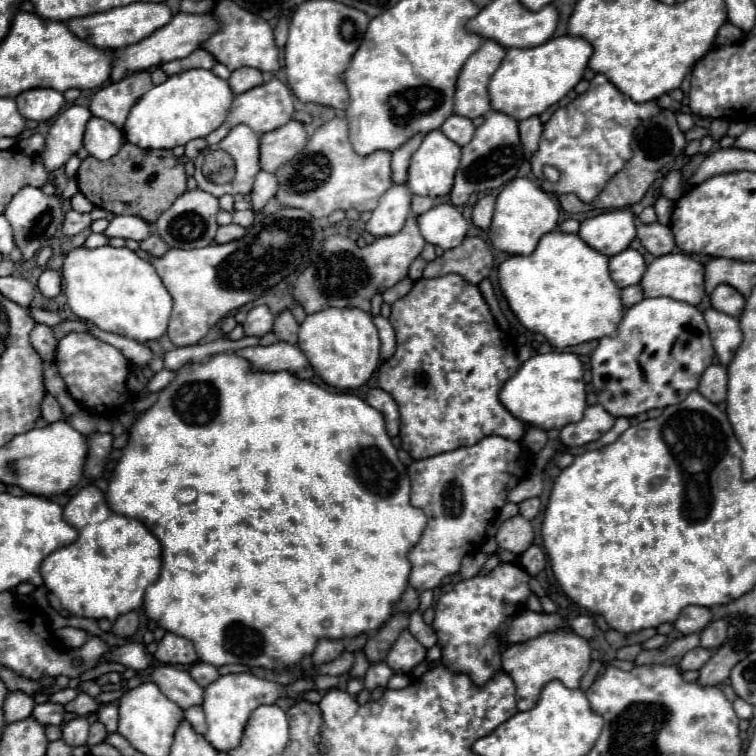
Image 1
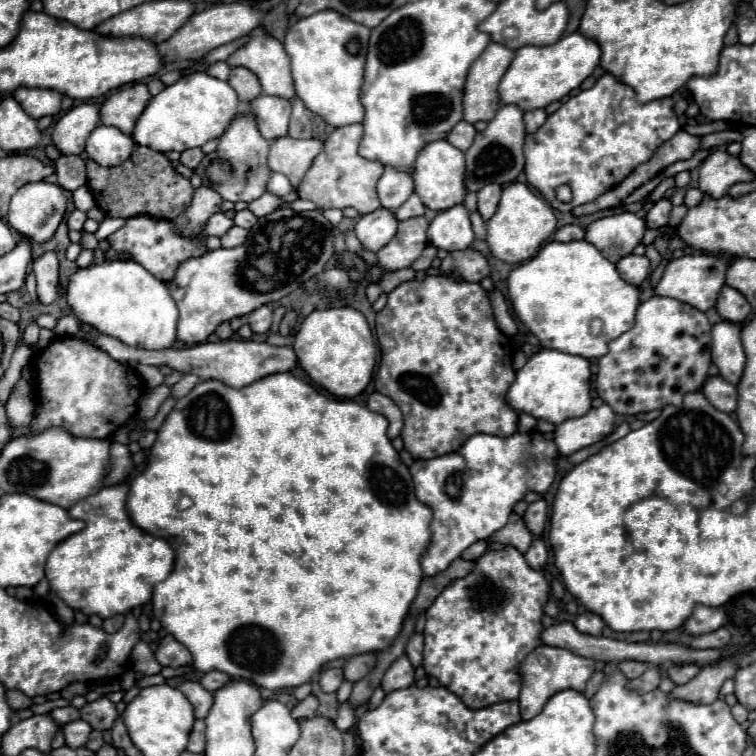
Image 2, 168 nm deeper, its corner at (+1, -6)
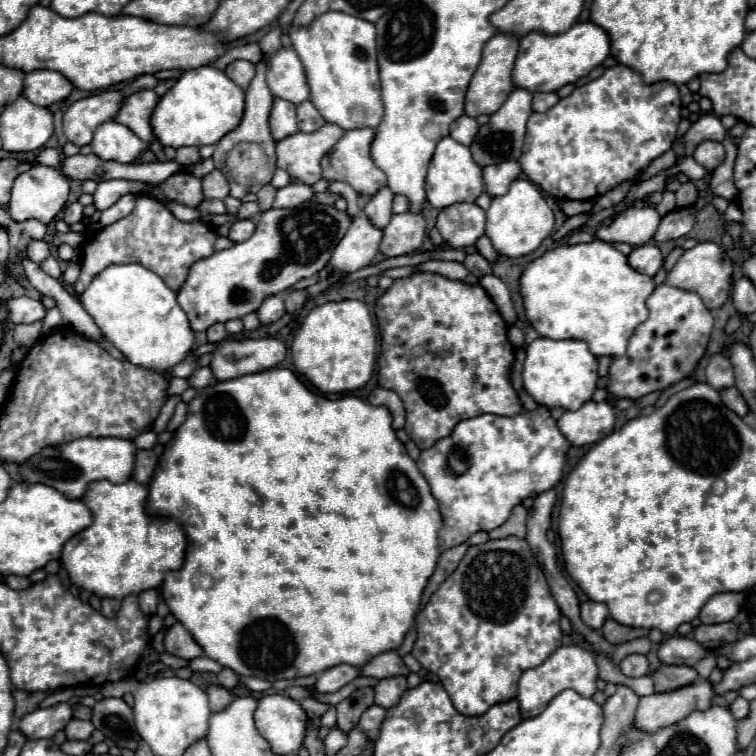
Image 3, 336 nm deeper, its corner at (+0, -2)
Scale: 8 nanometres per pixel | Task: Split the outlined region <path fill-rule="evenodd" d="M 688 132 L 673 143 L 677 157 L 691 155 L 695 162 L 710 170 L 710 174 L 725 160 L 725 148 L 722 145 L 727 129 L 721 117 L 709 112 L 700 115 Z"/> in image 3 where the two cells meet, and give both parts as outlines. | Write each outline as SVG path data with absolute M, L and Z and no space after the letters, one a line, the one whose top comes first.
M713 112L700 115L691 125L688 132L673 143L677 157L692 155L694 147L698 146L699 142L715 140L722 143L727 136L727 129L721 122L721 117Z
M704 140L704 142L699 142L698 146L694 147L691 156L695 162L698 162L698 164L710 170L711 174L714 173L714 170L725 160L724 149L721 142Z

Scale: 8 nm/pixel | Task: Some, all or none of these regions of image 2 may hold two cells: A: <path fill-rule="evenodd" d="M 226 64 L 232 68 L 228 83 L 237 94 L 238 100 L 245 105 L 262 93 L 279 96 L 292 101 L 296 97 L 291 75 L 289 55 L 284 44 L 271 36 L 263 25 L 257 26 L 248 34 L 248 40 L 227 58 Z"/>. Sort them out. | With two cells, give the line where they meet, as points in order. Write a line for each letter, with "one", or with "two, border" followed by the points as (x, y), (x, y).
A: two, border (232, 69), (237, 66), (246, 67), (257, 78), (262, 92)

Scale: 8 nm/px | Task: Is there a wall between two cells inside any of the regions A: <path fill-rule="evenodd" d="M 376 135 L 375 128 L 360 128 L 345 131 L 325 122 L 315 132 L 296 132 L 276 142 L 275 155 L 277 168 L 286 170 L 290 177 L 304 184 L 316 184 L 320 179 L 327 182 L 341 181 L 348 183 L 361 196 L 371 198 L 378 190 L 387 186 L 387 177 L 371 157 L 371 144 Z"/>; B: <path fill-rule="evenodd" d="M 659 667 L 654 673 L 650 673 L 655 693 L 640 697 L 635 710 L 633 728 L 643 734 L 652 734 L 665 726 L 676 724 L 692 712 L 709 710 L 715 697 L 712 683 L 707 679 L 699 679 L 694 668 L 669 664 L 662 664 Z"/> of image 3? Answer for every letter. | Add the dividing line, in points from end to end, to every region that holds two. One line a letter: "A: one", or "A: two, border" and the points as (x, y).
A: two, border (345, 131), (320, 161), (323, 178)
B: two, border (699, 679), (671, 691), (655, 693)

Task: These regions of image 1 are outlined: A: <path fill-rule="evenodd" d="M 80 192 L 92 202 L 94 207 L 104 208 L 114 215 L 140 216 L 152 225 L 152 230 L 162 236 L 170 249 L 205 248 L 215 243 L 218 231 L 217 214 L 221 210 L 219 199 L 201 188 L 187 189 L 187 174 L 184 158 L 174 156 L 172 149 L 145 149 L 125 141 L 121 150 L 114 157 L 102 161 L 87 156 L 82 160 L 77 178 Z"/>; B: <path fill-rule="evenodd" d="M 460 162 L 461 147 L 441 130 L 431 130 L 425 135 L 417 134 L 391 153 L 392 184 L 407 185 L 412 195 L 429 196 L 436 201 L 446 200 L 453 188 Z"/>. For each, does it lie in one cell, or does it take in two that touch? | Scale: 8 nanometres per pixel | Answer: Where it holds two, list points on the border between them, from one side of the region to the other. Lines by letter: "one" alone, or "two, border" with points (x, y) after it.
A: two, border (187, 191), (184, 191), (157, 218), (152, 226)
B: two, border (424, 135), (409, 160), (406, 173), (407, 184)

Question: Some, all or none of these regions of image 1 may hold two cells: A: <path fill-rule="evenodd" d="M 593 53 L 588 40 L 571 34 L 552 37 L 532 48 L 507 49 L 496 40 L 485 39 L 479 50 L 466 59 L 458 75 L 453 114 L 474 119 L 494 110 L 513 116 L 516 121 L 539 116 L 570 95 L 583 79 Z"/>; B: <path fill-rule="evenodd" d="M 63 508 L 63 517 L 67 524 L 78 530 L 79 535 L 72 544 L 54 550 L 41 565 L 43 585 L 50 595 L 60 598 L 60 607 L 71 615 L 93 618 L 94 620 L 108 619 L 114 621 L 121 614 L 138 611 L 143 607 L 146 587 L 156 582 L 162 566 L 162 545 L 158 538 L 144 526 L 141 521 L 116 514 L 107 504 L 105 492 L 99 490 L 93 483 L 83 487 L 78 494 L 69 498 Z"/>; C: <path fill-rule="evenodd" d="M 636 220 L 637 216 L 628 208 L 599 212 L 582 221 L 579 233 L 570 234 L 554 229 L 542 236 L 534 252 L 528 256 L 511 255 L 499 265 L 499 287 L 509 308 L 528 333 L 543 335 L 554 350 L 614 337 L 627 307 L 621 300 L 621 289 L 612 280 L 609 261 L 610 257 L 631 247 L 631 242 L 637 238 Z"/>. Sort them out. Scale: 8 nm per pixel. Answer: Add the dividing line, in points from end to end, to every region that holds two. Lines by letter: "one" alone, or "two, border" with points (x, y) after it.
A: two, border (507, 49), (498, 67), (491, 75), (487, 86), (492, 109)
B: one
C: two, border (579, 233), (587, 243), (609, 257)

